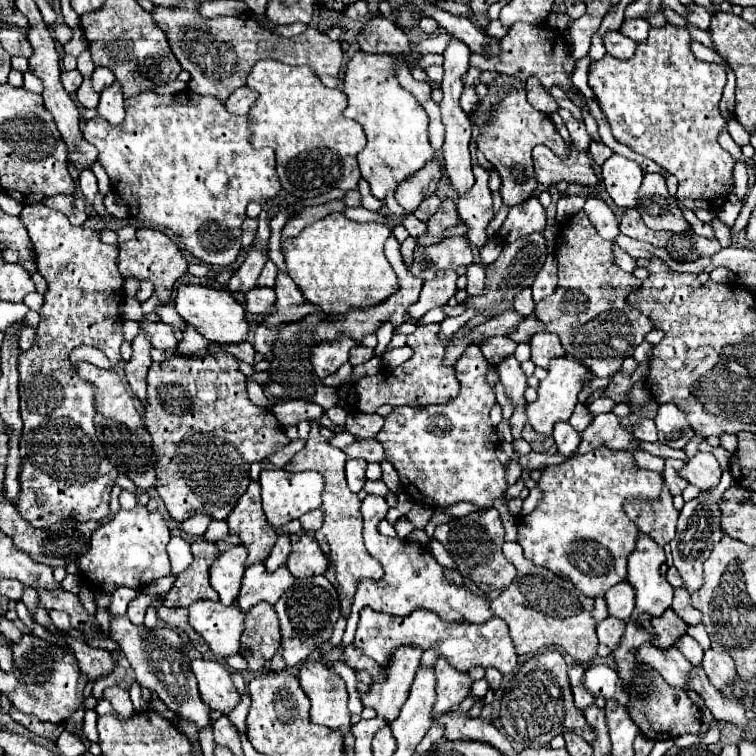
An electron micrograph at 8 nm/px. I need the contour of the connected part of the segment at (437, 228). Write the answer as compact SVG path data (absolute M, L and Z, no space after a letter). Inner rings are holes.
M445 199L439 207L439 211L427 221L427 233L417 237L417 245L437 245L445 239L445 231L455 227L459 223L459 215L457 215L457 205L453 203L453 199Z

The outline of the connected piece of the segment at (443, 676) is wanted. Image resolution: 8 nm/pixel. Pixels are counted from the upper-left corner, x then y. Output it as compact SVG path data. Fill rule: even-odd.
M439 657L435 663L435 673L437 673L437 701L435 701L433 715L437 717L451 711L455 705L459 705L469 695L473 679L484 678L485 669L473 667L467 675L451 667L447 659ZM469 676L472 679L469 679Z

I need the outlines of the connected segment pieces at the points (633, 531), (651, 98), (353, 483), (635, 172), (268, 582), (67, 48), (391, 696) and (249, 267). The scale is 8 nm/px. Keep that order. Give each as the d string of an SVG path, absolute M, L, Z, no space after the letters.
M597 447L585 455L569 457L563 465L545 467L537 483L541 489L541 499L533 513L521 517L517 529L517 543L523 547L525 557L539 567L569 579L577 589L589 597L601 597L609 587L627 577L627 555L635 549L639 529L623 511L623 501L627 497L635 499L657 499L663 487L661 473L653 473L637 467L635 459L627 451L613 451L607 447Z
M669 23L665 27L651 27L649 37L637 43L633 59L621 61L605 53L603 59L591 63L589 67L589 87L593 89L595 99L607 117L613 137L619 143L627 145L631 151L649 157L659 167L675 175L679 181L677 197L691 211L719 209L727 199L729 187L733 183L735 159L717 141L727 123L727 119L719 113L719 101L725 83L727 73L721 65L699 61L693 55L689 29L685 25L675 27Z
M349 459L347 465L345 465L345 473L347 473L347 485L353 493L359 493L365 485L365 469L367 469L367 463L365 459Z
M611 155L601 165L601 179L609 197L623 209L637 205L637 191L641 187L643 171L641 167L621 155Z
M253 563L243 577L243 587L237 597L237 607L247 613L259 601L275 605L277 599L293 585L295 577L287 571L287 567L279 567L275 573L267 573L263 563Z
M75 29L73 39L71 39L69 43L63 45L63 51L69 53L69 55L73 55L73 57L79 57L79 53L81 53L85 47L87 47L87 43L85 43L85 35L83 35L83 31L81 31L81 29Z
M399 647L391 657L393 663L389 665L385 681L371 685L371 691L361 695L363 705L373 707L377 717L393 723L409 695L409 687L415 679L421 655L421 647Z
M265 245L253 247L249 251L247 259L243 261L243 265L231 275L231 279L227 283L229 291L243 291L243 293L251 291L255 287L255 281L261 273L265 261L267 261L267 247Z

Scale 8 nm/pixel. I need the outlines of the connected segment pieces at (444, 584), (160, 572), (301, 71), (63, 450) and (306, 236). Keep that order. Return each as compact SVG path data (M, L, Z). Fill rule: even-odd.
M367 495L362 501L365 547L383 565L385 577L377 583L363 581L357 587L357 595L349 619L357 621L359 611L365 607L389 615L399 615L399 617L411 615L415 609L427 609L433 611L439 619L445 619L449 623L485 623L493 619L495 615L493 611L489 611L489 597L485 597L483 593L471 593L467 587L457 587L455 583L449 583L449 579L445 579L445 569L435 561L435 557L427 547L419 547L397 537L391 539L377 531L377 523L385 518L388 510L389 505L383 497Z
M137 505L131 511L121 509L93 531L91 549L79 559L83 579L93 589L101 589L105 593L113 593L119 587L143 591L155 579L169 575L169 557L165 551L167 543L169 527L159 511L151 513L143 505Z
M273 59L259 61L253 65L245 83L259 97L249 111L249 131L251 143L255 149L271 147L275 151L277 175L285 191L293 193L299 199L313 199L331 189L357 189L361 179L357 167L357 153L365 147L365 133L357 121L343 117L343 109L347 107L345 93L341 89L327 89L317 75L307 65L291 67Z
M43 203L25 205L19 219L27 227L27 233L33 243L35 263L39 275L47 281L45 303L39 309L41 321L37 327L35 345L31 351L19 355L19 397L21 397L21 473L19 483L21 491L15 503L17 513L29 521L33 527L51 527L63 519L75 521L101 521L109 515L109 493L117 479L117 469L105 459L105 451L101 451L101 443L95 435L95 389L83 381L75 367L69 361L69 353L87 343L101 349L114 364L122 361L120 347L125 337L121 329L119 303L123 301L123 275L117 269L117 247L101 243L99 235L107 229L107 223L101 217L89 217L83 225L75 227L69 219Z
M331 213L313 225L307 225L297 237L285 239L281 243L281 251L285 255L289 277L297 283L309 303L319 305L325 313L347 313L349 309L365 309L383 303L399 289L397 275L383 255L383 245L389 235L391 231L381 223L355 223L349 221L343 213Z

